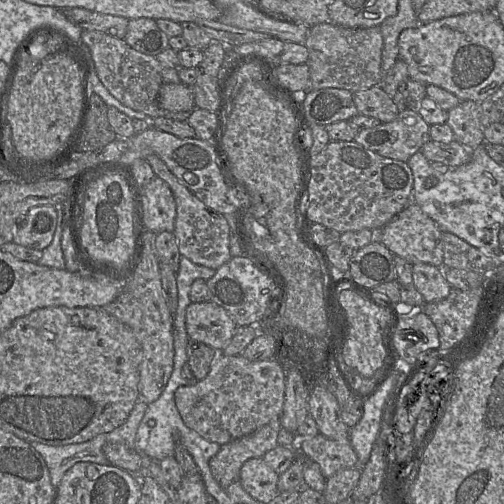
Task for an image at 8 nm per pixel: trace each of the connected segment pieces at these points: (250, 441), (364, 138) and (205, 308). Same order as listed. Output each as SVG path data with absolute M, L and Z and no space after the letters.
M273 418L252 434L221 445L217 454L209 460L211 473L217 483L222 488L227 488L239 480L244 462L251 458L263 457L279 445L277 437L281 428L281 419Z
M402 106L402 110L393 121L361 129L354 139L383 157L406 163L429 140L430 125L416 109L406 106Z
M207 301L191 303L186 309L186 330L190 339L223 351L232 339L236 323L218 304Z

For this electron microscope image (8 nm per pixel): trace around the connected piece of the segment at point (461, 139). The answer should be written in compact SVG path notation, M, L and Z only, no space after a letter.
M461 101L456 107L448 111L446 123L453 130L455 140L470 150L484 144L480 102Z

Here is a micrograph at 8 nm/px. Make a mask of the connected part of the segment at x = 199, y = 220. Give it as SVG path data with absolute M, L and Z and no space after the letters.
M155 154L146 157L154 173L170 187L176 202L176 220L174 234L182 256L193 263L217 270L231 259L230 226L224 214L216 213L199 200L177 177L167 165Z

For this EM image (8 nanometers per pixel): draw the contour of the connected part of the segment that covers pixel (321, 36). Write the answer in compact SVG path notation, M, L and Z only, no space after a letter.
M330 21L311 26L305 46L309 52L309 90L324 88L345 89L352 93L382 83L383 36L379 26L344 28Z

